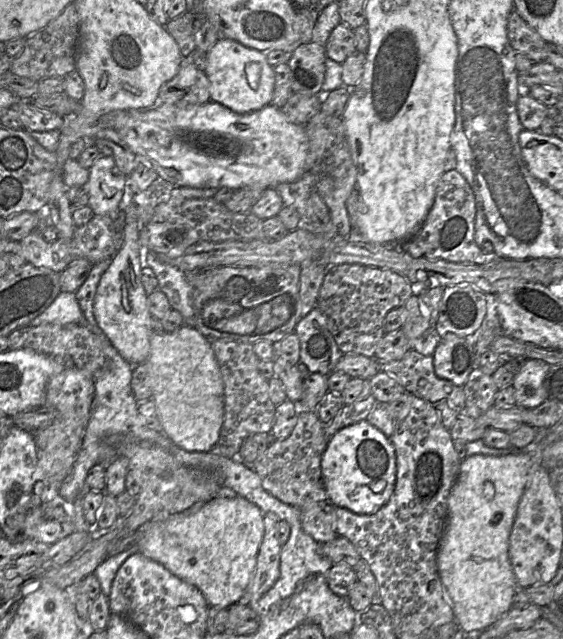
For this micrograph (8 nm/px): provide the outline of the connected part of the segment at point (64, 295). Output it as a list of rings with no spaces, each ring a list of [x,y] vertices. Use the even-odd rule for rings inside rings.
[[[61,292],[52,304],[28,326],[43,324],[69,325],[85,324],[82,310],[75,297],[75,292]]]

